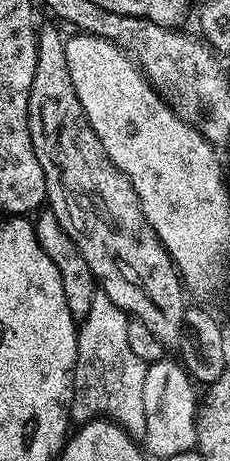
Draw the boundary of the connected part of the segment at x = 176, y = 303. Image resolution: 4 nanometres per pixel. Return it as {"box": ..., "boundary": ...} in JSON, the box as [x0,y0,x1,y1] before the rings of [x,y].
{"box":[29,23,187,345],"boundary":[[[42,23],[37,29],[35,78],[31,78],[29,95],[29,137],[35,158],[39,158],[39,166],[43,166],[48,211],[59,218],[59,226],[67,230],[75,246],[79,246],[83,258],[87,258],[87,266],[91,266],[98,289],[105,292],[115,306],[122,308],[126,316],[143,322],[143,326],[147,326],[147,330],[151,330],[161,344],[180,345],[185,330],[187,293],[177,275],[173,259],[143,214],[139,194],[132,180],[117,169],[115,162],[111,162],[107,150],[103,150],[103,142],[99,142],[95,130],[90,126],[87,114],[81,116],[83,106],[79,102],[79,94],[75,94],[71,70],[67,70],[66,37],[61,36],[56,28],[58,25],[53,24]]]}

